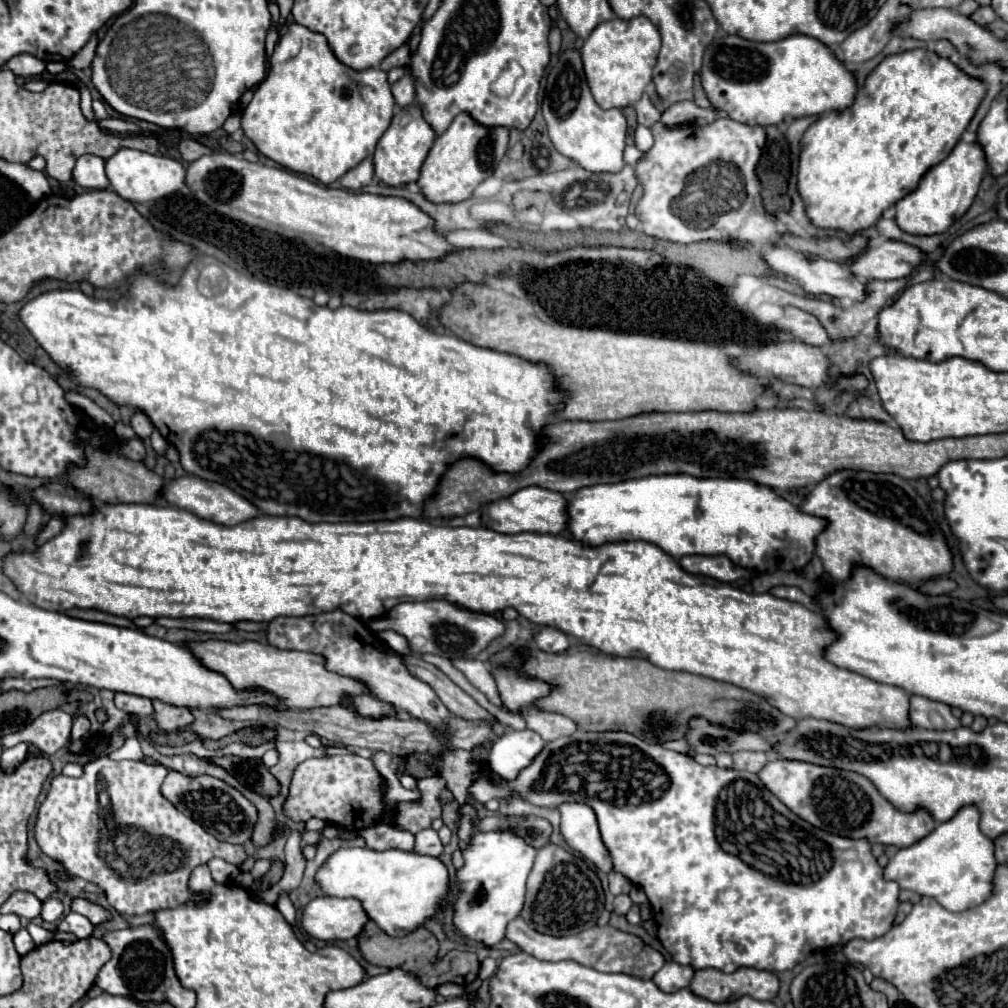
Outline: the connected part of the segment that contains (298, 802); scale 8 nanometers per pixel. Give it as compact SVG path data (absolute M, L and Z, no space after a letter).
M354 754L310 758L296 768L284 808L286 814L296 822L306 822L308 818L316 816L348 830L358 830L378 822L384 814L382 776L368 758Z

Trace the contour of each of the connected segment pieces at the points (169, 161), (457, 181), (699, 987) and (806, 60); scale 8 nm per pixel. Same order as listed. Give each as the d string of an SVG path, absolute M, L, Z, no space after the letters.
M122 148L106 160L106 176L110 180L112 190L118 192L122 198L126 198L130 202L152 202L152 200L178 192L184 186L186 170L174 158L140 152L140 150L132 150L132 148Z
M468 112L458 114L450 124L450 128L436 138L428 158L422 164L418 184L422 186L424 196L436 204L468 200L472 196L472 190L482 180L494 174L498 162L504 158L508 150L508 140L510 140L510 128L504 126L488 128L478 124Z
M714 968L696 970L690 986L696 996L710 1002L728 1002L740 996L752 996L756 1000L774 1000L780 988L776 974L756 968L738 968L732 974L724 974Z
M792 34L790 38L782 38L778 42L750 42L740 36L722 36L716 38L706 50L702 58L702 70L700 70L702 88L706 92L706 98L710 104L722 112L726 112L732 120L742 124L758 124L758 126L770 126L780 124L784 116L802 118L802 116L814 116L828 110L844 110L854 102L856 94L856 80L854 74L850 74L842 62L834 58L828 46L822 46L816 38L810 38L806 34Z

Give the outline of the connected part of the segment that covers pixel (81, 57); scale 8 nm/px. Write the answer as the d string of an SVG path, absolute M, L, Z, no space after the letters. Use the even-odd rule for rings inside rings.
M94 34L90 38L90 42L86 42L86 46L70 60L70 66L74 66L74 68L86 68L86 66L90 66L92 58L96 54L96 46L98 46L98 36Z

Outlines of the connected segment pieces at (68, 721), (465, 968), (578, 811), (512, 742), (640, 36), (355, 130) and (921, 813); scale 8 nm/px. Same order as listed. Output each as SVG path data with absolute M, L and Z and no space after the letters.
M58 708L33 720L26 730L2 738L2 744L10 748L24 742L36 748L42 756L50 756L58 752L64 744L68 744L70 730L72 730L72 716Z
M368 920L366 926L362 928L360 936L358 936L358 946L360 946L362 956L370 964L384 966L384 968L400 968L400 970L412 974L414 978L418 978L418 982L428 986L428 988L438 988L440 984L446 984L446 982L468 986L478 976L478 968L480 968L480 962L478 962L476 954L472 954L472 952L452 950L438 962L436 960L438 940L426 928L418 928L418 930L410 932L402 938L392 938L386 932L378 930L378 926L374 922Z
M564 802L560 808L560 832L568 846L596 864L596 868L610 872L612 858L600 838L596 814L590 806L580 802Z
M532 730L506 732L492 746L488 762L490 770L504 780L514 780L526 766L530 766L530 762L534 762L544 744L546 742L540 738L540 734Z
M636 16L630 20L612 18L610 22L600 22L582 46L584 72L596 104L600 108L624 108L638 102L644 88L652 80L658 50L660 34L646 16Z
M290 22L280 28L280 38L270 58L270 72L266 80L254 90L254 96L242 114L242 130L270 160L296 174L312 176L328 186L350 168L358 166L358 162L374 154L378 138L390 126L392 110L394 96L384 70L368 68L364 72L356 72L344 66L330 50L324 34Z
M772 758L758 772L758 776L786 808L790 808L812 826L826 830L828 834L838 834L854 840L866 838L870 844L878 842L884 846L892 844L896 848L902 848L922 840L936 826L934 818L926 810L918 810L912 814L896 810L884 796L880 796L880 792L868 778L854 772Z

